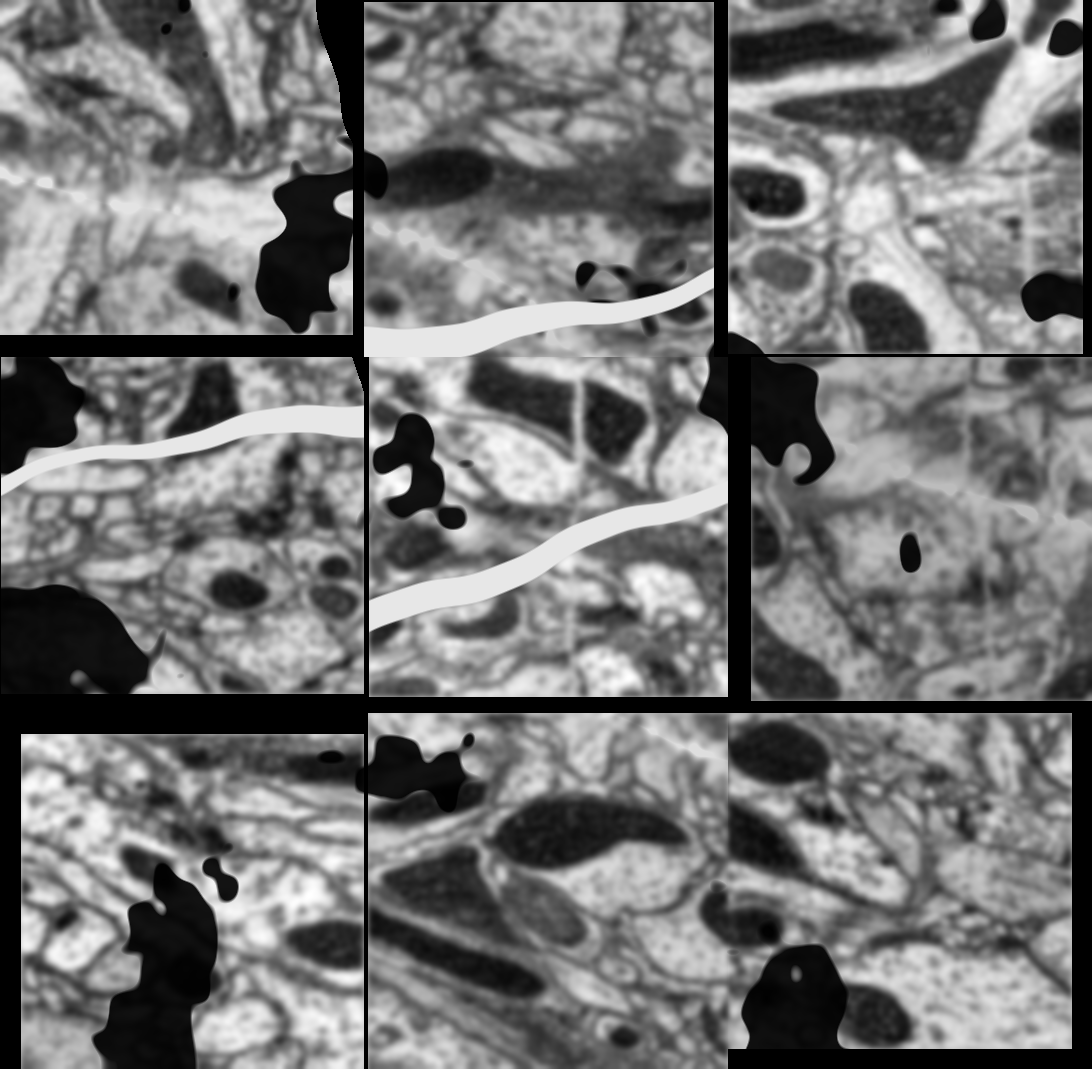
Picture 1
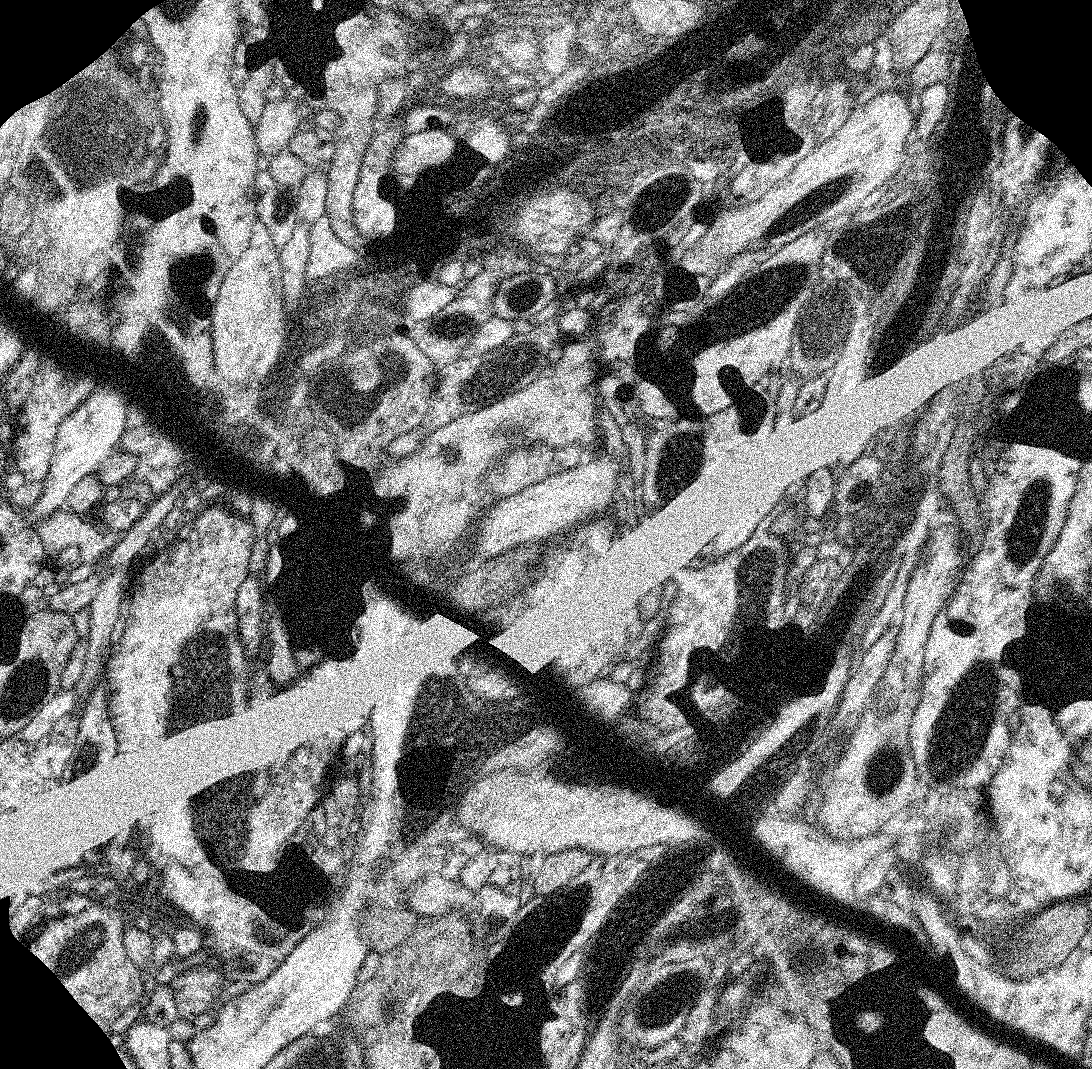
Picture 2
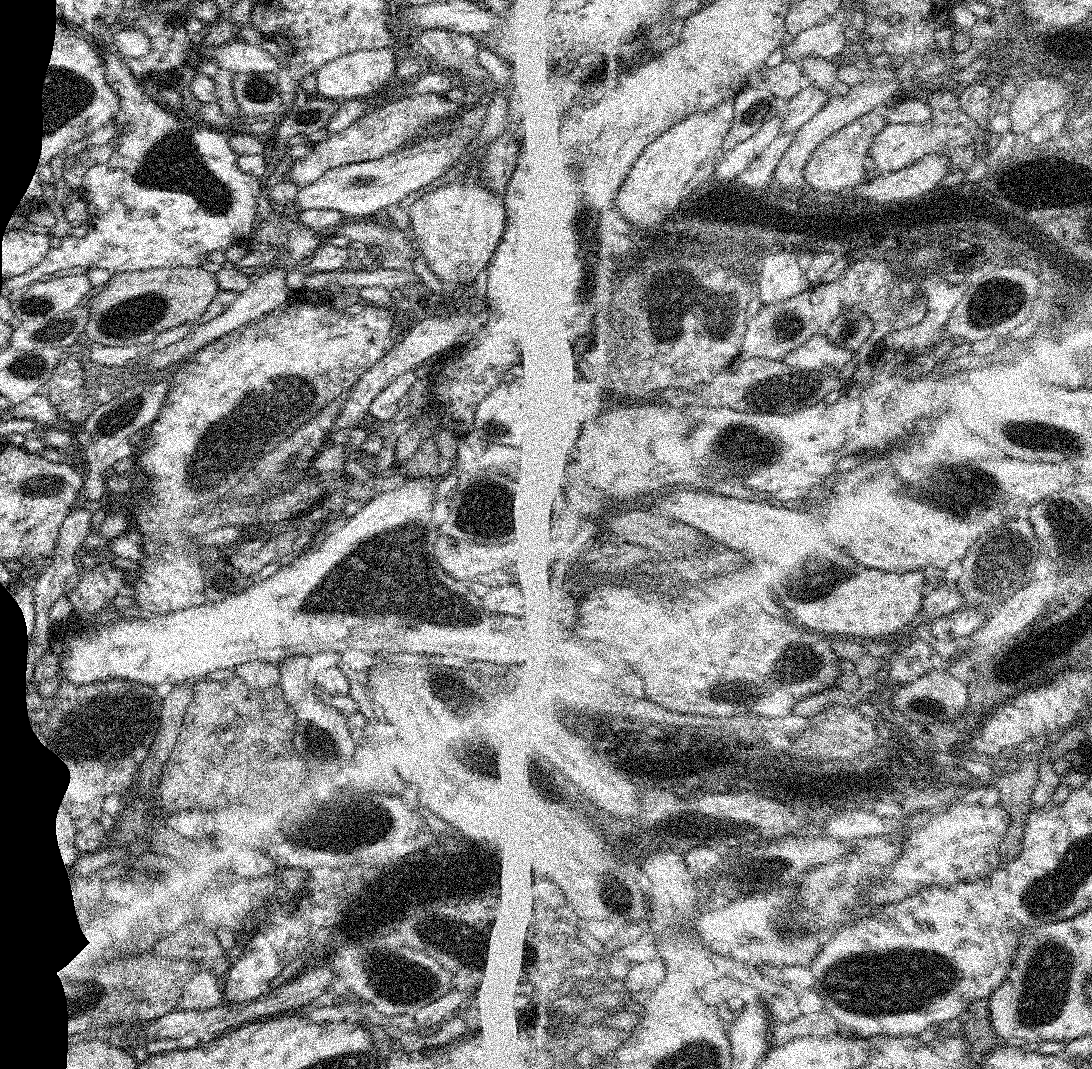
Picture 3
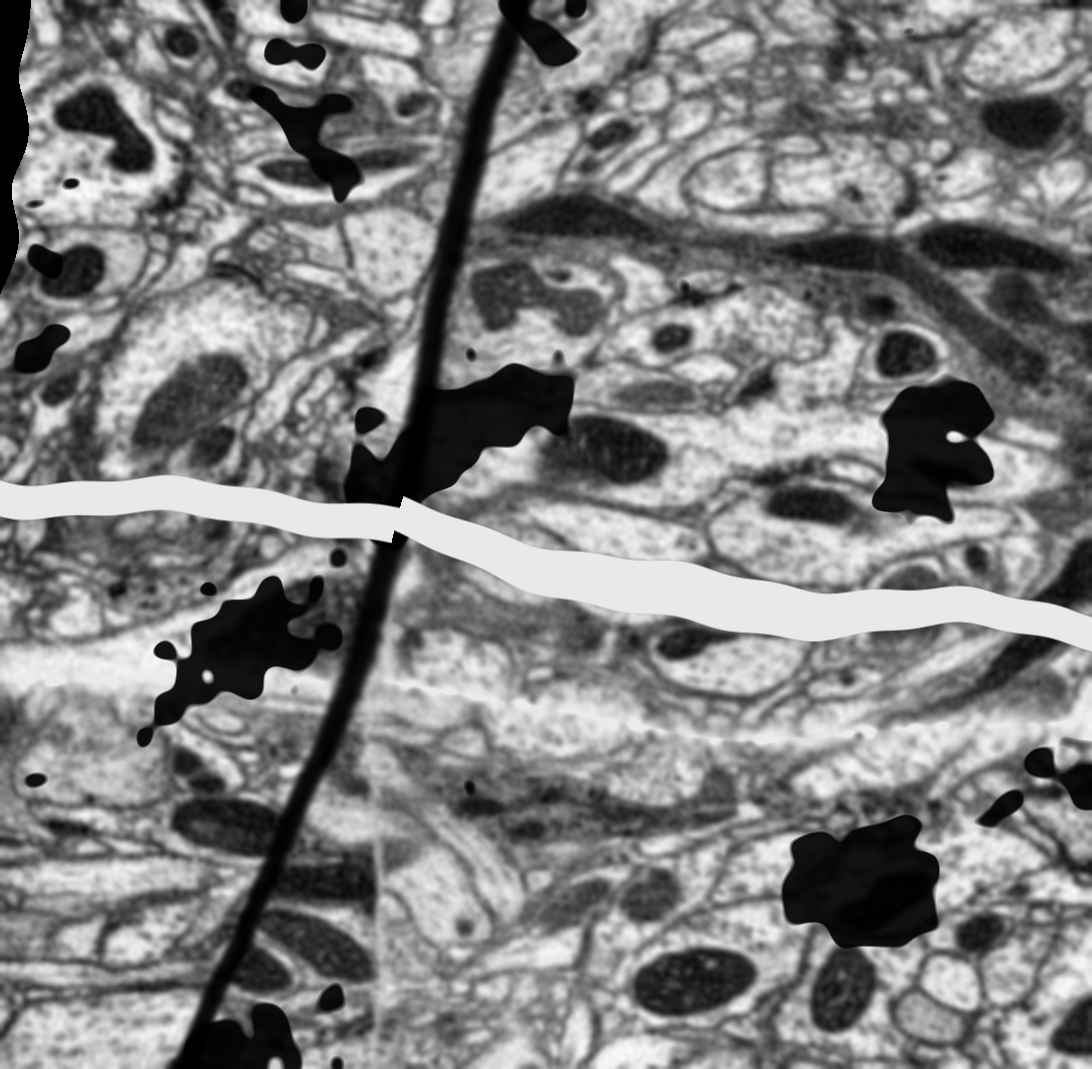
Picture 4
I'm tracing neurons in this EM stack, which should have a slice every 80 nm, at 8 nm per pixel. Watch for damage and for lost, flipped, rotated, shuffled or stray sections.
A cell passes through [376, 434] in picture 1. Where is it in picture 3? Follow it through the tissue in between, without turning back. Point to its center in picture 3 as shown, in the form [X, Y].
[801, 109]

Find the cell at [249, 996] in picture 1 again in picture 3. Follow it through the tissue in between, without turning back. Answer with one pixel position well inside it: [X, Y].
[1008, 1067]

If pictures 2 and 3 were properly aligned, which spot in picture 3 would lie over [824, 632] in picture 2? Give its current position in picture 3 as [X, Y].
[820, 774]

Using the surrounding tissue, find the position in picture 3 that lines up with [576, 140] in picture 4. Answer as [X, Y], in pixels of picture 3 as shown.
[727, 118]

